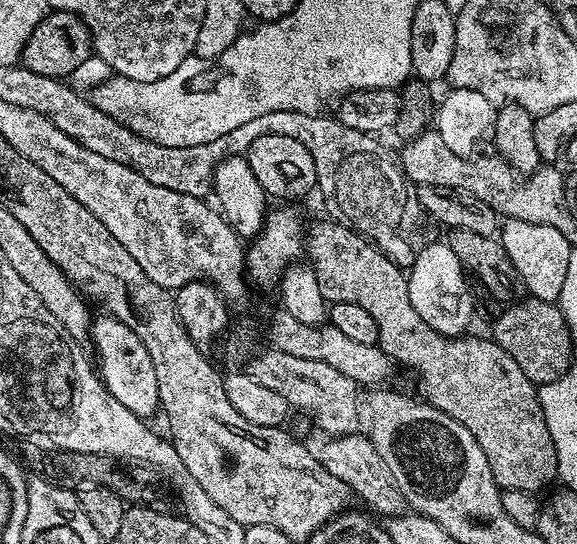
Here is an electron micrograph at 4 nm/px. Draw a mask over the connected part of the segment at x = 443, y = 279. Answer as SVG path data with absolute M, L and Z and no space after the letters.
M429 241L409 268L407 280L412 306L432 330L442 336L453 337L465 335L469 331L474 302L466 282L468 278L465 269L447 241Z

